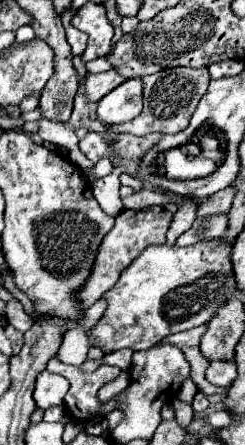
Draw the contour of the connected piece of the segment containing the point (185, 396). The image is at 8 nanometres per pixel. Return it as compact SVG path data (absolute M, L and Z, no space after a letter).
M187 378L187 380L185 380L185 384L181 386L179 394L177 394L177 400L185 402L185 404L191 404L191 400L193 400L195 392L197 392L197 386L195 386L195 382L193 382L191 378Z

